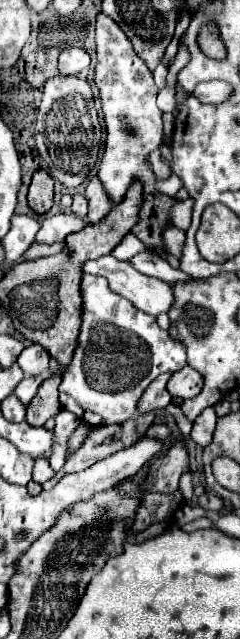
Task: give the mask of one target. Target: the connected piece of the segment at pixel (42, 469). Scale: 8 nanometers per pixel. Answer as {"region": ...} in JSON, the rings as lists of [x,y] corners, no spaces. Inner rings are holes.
{"region":[[[40,458],[40,460],[34,464],[34,468],[32,468],[32,476],[34,476],[36,482],[44,484],[46,480],[50,480],[50,478],[54,476],[54,470],[50,468],[50,464],[48,464],[44,458]]]}

